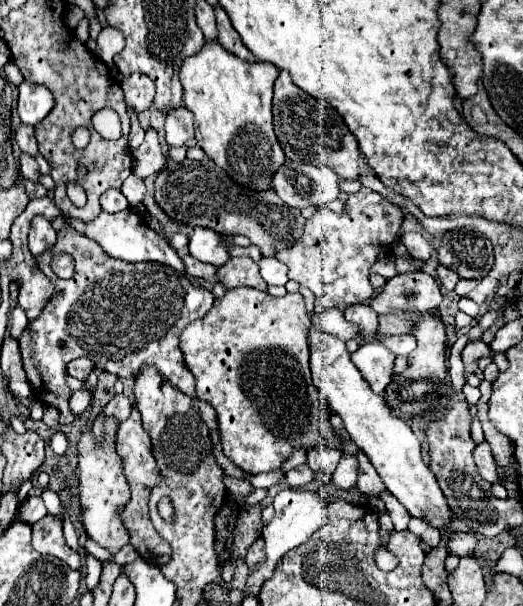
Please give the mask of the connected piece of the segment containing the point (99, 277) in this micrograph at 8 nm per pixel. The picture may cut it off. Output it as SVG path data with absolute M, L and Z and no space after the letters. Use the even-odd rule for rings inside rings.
M72 226L62 228L58 232L58 242L50 250L46 250L42 256L38 256L36 260L38 260L40 270L52 280L52 284L60 290L60 294L54 296L46 304L42 314L26 326L18 344L22 350L24 370L28 374L28 382L34 390L34 396L40 402L56 406L60 410L60 424L70 424L76 418L68 408L70 388L66 386L64 378L66 378L66 364L80 356L90 358L98 370L110 372L110 374L118 376L120 380L134 378L134 376L138 376L138 372L142 372L142 368L154 366L154 368L158 368L162 378L168 380L168 384L178 388L182 394L194 398L196 384L194 384L192 372L186 368L186 362L184 362L184 356L180 350L180 334L188 324L192 324L208 314L208 310L214 304L212 292L192 286L186 276L178 274L176 270L172 270L164 264L154 264L154 262L128 264L122 260L114 260L114 258L106 256L106 252L100 248L100 244L78 234ZM58 252L68 252L74 256L76 274L70 280L58 278L50 268L50 260Z

